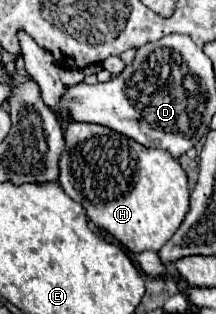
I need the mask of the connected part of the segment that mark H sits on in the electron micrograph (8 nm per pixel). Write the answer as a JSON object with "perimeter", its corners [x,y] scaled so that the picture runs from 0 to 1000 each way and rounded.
{"perimeter":[[[319,392],[292,430],[301,481],[273,494],[273,589],[301,602],[301,615],[394,659],[403,691],[458,729],[486,729],[495,742],[542,755],[560,780],[606,806],[634,812],[681,793],[736,799],[801,755],[801,742],[875,672],[866,551],[829,525],[829,513],[810,513],[755,475],[662,468],[634,449],[477,398]]]}

